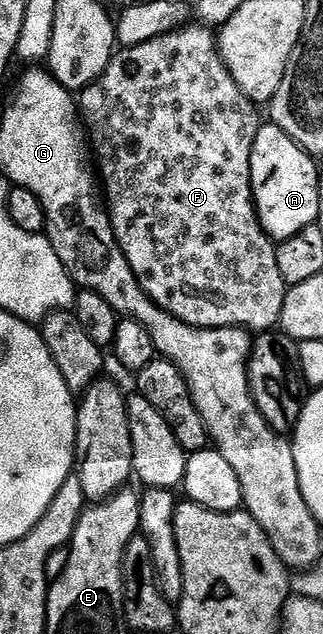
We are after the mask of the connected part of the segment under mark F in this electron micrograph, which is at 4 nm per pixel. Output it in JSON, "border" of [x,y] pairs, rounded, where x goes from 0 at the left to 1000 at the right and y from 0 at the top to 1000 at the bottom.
{"border":[[[563,43],[539,50],[508,52],[498,58],[467,62],[455,68],[402,71],[353,82],[313,123],[272,134],[266,140],[248,142],[245,178],[257,186],[272,221],[282,224],[285,240],[294,243],[294,260],[307,268],[310,284],[319,287],[319,311],[331,319],[350,368],[443,461],[508,494],[526,494],[533,500],[557,500],[570,513],[607,519],[833,522],[867,508],[889,451],[864,434],[858,386],[811,358],[808,347],[796,342],[796,325],[783,320],[777,238],[789,226],[789,213],[814,191],[811,186],[796,186],[799,167],[759,153],[752,144],[740,144],[734,132],[715,125],[684,93],[684,82],[672,76],[663,47],[647,43],[585,44]]]}

